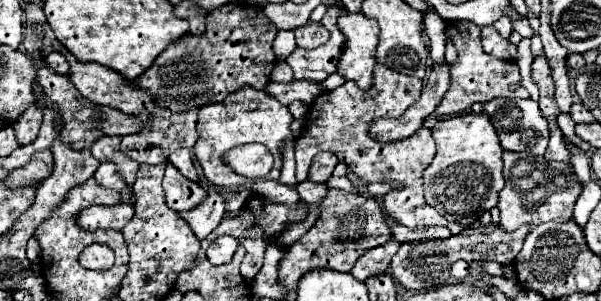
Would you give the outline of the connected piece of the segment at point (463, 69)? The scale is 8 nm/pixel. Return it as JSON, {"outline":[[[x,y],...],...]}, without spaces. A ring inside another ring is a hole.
{"outline":[[[467,21],[447,22],[446,33],[453,40],[459,60],[451,66],[451,86],[445,92],[441,104],[433,112],[433,116],[445,116],[445,114],[459,114],[469,110],[475,102],[489,102],[493,98],[529,98],[529,92],[519,86],[519,66],[515,62],[499,60],[483,52],[479,28]]]}

